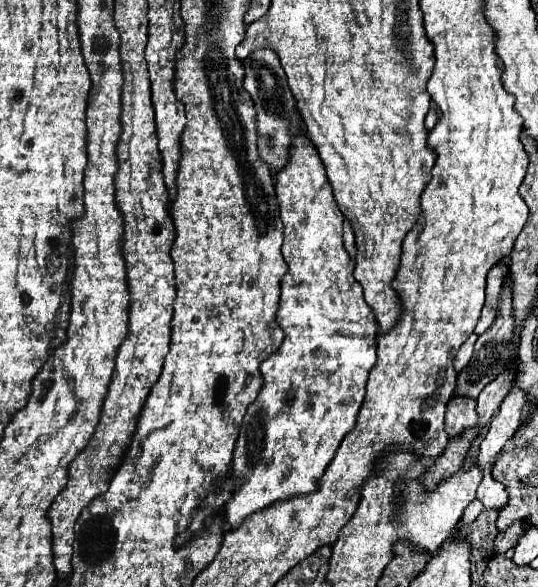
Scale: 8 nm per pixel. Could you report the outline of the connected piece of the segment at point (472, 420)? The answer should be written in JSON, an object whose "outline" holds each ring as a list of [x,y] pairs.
{"outline":[[[453,397],[447,405],[445,413],[445,431],[449,437],[461,435],[469,427],[477,425],[477,413],[475,413],[477,401],[467,397]]]}

